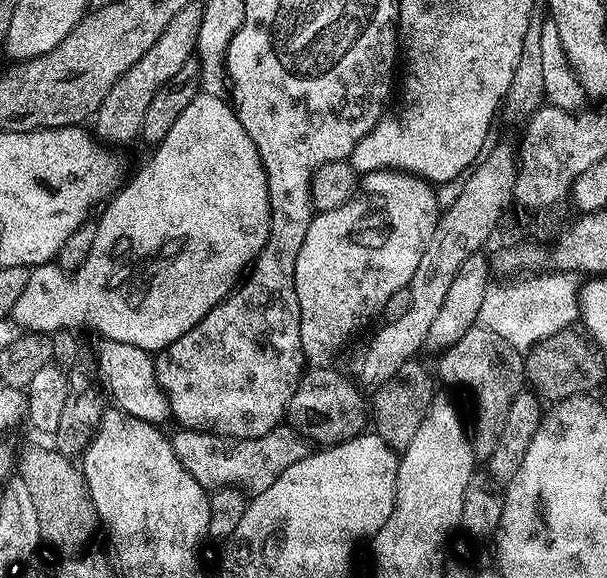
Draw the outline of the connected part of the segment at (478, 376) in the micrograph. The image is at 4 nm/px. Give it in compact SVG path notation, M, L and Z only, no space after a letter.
M476 323L464 335L446 345L441 350L442 358L438 361L437 376L447 381L450 385L467 385L474 392L474 405L478 410L474 413L474 429L472 425L472 444L475 458L489 459L492 451L496 451L496 443L500 443L500 431L504 431L504 419L508 419L508 407L512 407L512 399L517 393L523 392L526 380L526 366L524 357L519 350L514 349L496 331L485 329Z

